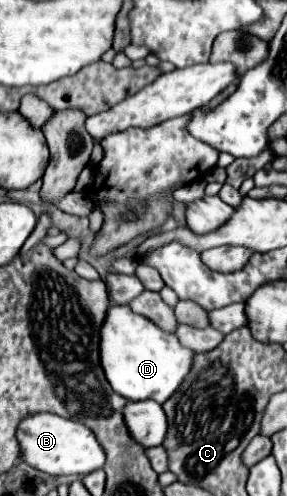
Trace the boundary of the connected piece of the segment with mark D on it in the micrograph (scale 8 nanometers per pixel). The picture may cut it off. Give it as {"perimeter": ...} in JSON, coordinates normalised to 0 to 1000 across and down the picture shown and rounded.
{"perimeter":[[[387,617],[373,625],[373,637],[366,637],[366,649],[359,649],[345,677],[352,677],[345,726],[359,734],[359,750],[373,758],[373,770],[387,774],[387,782],[408,794],[422,794],[443,806],[512,806],[512,802],[526,802],[526,806],[568,815],[582,806],[582,798],[596,798],[624,782],[624,774],[638,770],[638,762],[666,746],[672,706],[631,698],[610,673],[568,669],[554,657],[540,657],[505,637],[470,633],[449,617]]]}

